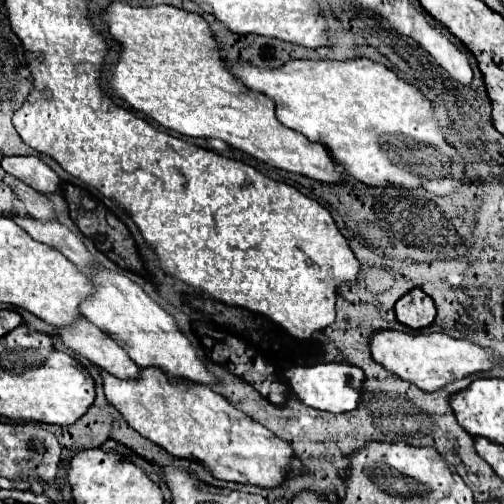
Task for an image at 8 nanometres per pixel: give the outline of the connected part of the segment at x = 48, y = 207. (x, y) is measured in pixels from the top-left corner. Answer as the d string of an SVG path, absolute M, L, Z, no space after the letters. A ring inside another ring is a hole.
M8 173L4 175L2 181L14 189L16 199L22 203L22 209L28 215L34 215L34 219L42 219L42 221L56 221L54 207L42 193L34 191L32 187L22 183L20 179L14 179L14 175L8 175Z

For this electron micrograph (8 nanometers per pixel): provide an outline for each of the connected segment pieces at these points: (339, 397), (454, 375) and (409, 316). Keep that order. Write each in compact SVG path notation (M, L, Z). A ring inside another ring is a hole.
M318 363L310 367L286 367L282 369L282 379L288 383L290 391L298 401L302 401L308 407L332 411L332 413L344 413L352 411L360 401L360 383L364 373L348 363Z
M382 329L370 335L370 351L376 363L400 379L414 383L422 391L436 391L454 379L462 379L478 371L488 371L500 363L500 357L496 357L490 349L478 347L464 339L452 339L444 333L410 335L396 329Z
M412 289L404 297L400 297L394 311L396 319L412 329L428 327L436 317L434 301L426 293L422 293L422 289Z

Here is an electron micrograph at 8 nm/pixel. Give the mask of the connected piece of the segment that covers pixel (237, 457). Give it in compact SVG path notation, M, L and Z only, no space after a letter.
M140 367L136 379L120 379L100 369L100 377L104 381L102 387L104 387L106 401L122 413L122 417L128 421L130 427L134 427L140 435L144 435L152 443L162 445L168 453L176 457L188 457L188 459L202 461L214 473L216 479L252 483L258 487L276 487L282 483L284 471L302 469L302 465L294 459L294 453L286 441L276 437L266 427L254 423L250 417L242 415L242 411L234 409L222 395L212 391L208 385L188 383L186 379L170 377L160 367Z

